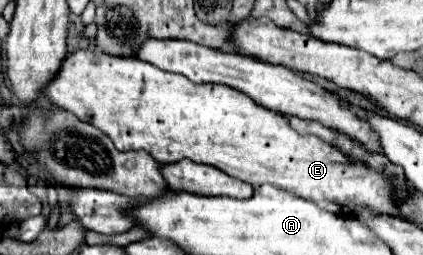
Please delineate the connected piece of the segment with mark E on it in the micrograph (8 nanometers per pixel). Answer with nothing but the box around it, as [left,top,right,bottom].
[43,48,401,216]

